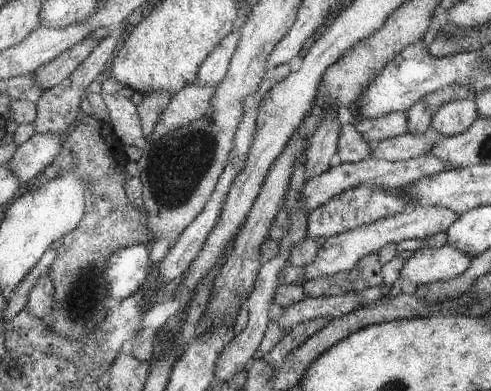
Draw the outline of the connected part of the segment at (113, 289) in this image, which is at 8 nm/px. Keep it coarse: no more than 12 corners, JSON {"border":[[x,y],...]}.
{"border":[[146,245],[108,258],[108,296],[132,296],[154,264]]}

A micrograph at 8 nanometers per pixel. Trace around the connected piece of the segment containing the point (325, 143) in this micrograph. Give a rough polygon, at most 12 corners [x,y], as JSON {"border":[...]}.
{"border":[[325,111],[307,146],[305,175],[332,168],[342,125],[338,111]]}

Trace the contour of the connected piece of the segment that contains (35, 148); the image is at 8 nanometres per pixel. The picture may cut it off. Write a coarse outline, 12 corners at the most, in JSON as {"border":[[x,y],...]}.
{"border":[[34,133],[6,166],[29,186],[53,163],[65,142]]}

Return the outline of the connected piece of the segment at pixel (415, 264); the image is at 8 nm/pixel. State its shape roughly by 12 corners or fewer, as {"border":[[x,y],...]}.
{"border":[[453,246],[420,247],[400,277],[428,285],[460,276],[472,257]]}

